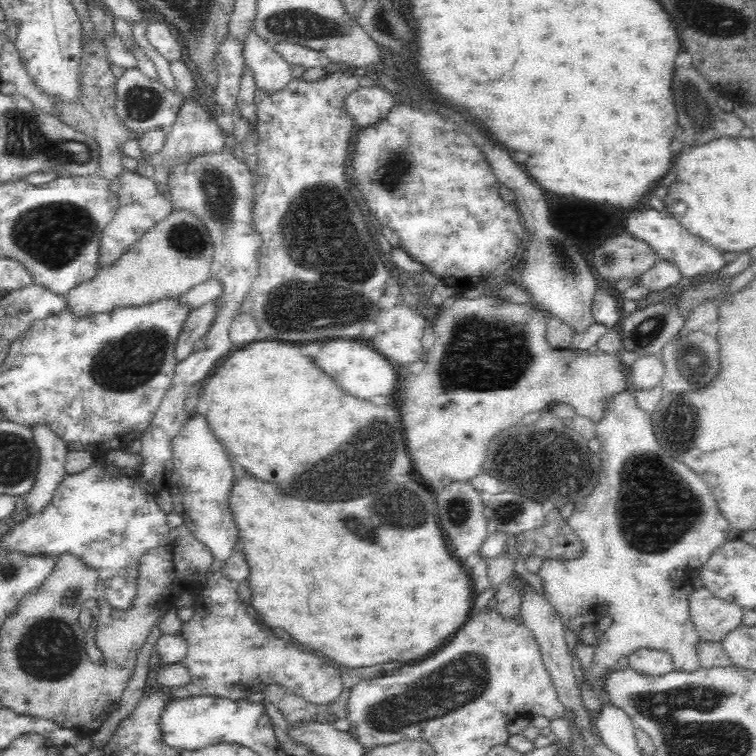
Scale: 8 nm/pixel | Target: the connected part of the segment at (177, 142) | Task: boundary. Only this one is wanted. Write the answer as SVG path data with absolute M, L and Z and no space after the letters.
M186 102L178 112L177 120L169 129L167 129L167 137L162 145L162 148L154 154L144 153L140 151L140 141L138 139L128 139L123 144L123 156L130 158L137 158L140 160L147 160L150 166L155 170L154 180L158 183L158 187L164 195L167 195L165 187L165 180L167 177L167 170L176 162L183 161L192 153L203 153L206 151L219 151L224 148L227 133L218 126L214 114L210 114L210 108L203 105L199 106L195 102Z

